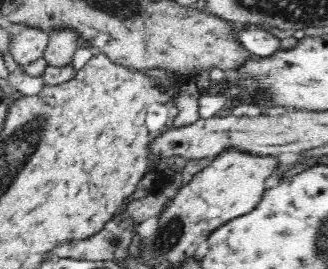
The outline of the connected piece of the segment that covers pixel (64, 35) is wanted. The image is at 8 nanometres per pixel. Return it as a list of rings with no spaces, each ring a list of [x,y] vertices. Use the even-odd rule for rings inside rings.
[[[53,28],[50,31],[48,45],[42,54],[48,66],[63,68],[72,64],[74,52],[77,50],[78,34],[79,32],[70,28]]]

